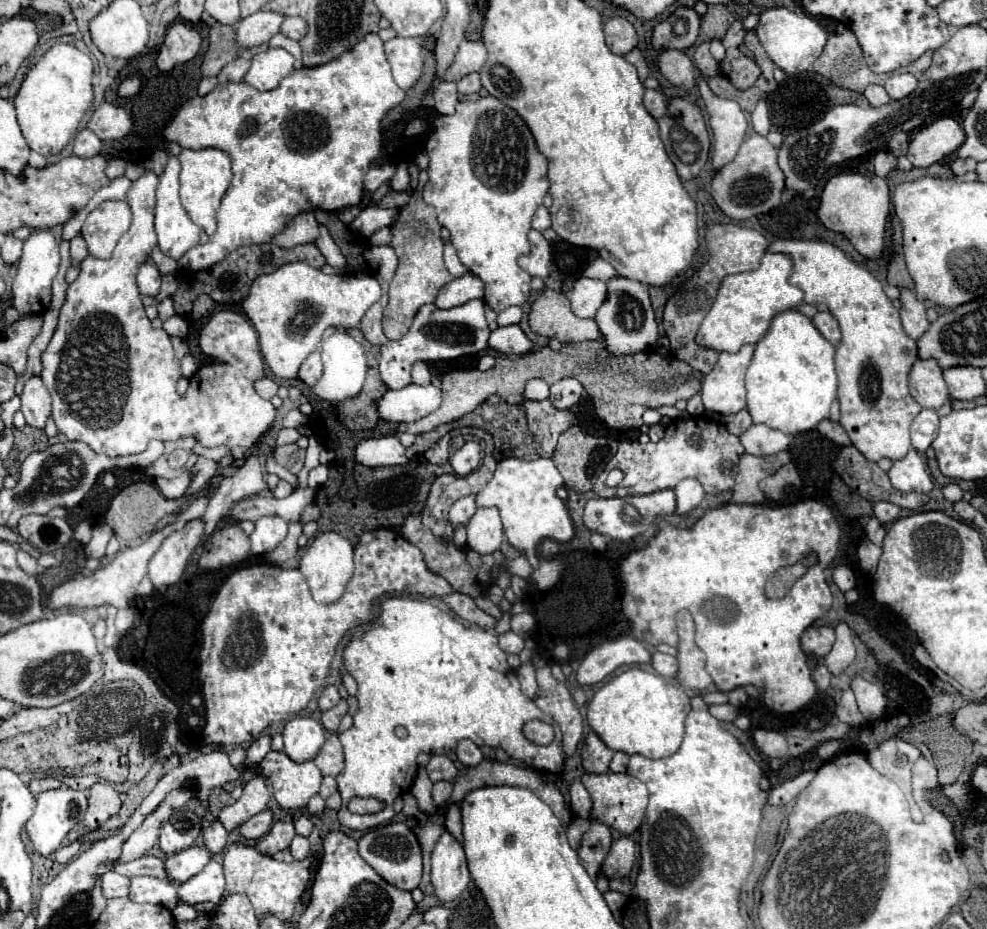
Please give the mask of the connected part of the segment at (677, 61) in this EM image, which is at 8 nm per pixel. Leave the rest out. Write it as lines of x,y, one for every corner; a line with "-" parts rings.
675,49
661,51
659,71
671,85
675,85
683,91
691,91
697,83
695,65
683,51
675,51

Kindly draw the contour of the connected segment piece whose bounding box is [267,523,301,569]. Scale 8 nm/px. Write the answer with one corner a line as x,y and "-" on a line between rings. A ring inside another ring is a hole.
289,523
289,533
283,541
283,545
279,545
279,549
275,549
275,553
267,555
267,561
271,565
283,567
283,569
291,569
297,567
297,539
301,535
301,523

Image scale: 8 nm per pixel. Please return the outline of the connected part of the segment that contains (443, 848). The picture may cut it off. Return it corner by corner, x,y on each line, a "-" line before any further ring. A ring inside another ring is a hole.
447,831
441,835
431,857
431,885
439,901
457,899
469,885
469,869
461,843

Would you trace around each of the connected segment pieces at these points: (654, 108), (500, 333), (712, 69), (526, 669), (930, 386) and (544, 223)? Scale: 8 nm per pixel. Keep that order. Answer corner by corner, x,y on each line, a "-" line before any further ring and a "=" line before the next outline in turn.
647,89
645,91
645,107
655,119
659,119
659,117
663,117
667,113
665,97
659,91
655,91
655,89
=
507,325
507,327
497,327
489,335
489,347
503,355
523,355
533,349
533,341
525,337
519,325
=
701,43
695,51
695,65
697,69
705,75
705,77
713,77
719,75
719,61
713,59
713,55
709,53
709,43
=
531,663
521,665
515,673
517,673
517,679
519,679
519,683
521,683
523,693
525,693
527,697
535,697
535,693
537,693
537,683
535,683
535,669
533,669
533,665
531,665
=
917,359
909,377
909,387
913,399
927,409
939,409
949,399
943,371
939,369
935,359
=
541,205
541,207
535,211
535,215
533,215
533,229
545,231
545,229
549,229
549,227
551,227
551,213
549,213
547,207

